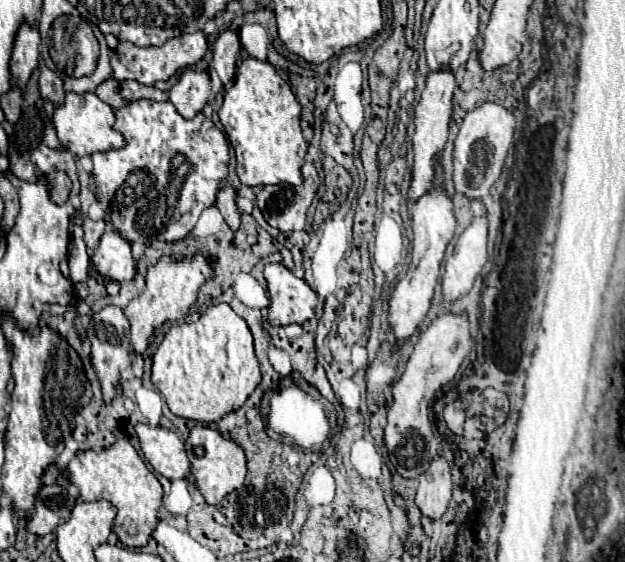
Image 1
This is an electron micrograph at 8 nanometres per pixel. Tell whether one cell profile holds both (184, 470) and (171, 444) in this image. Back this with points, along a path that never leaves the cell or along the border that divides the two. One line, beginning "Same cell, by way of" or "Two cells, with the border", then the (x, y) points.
Same cell, by way of (174, 459)

